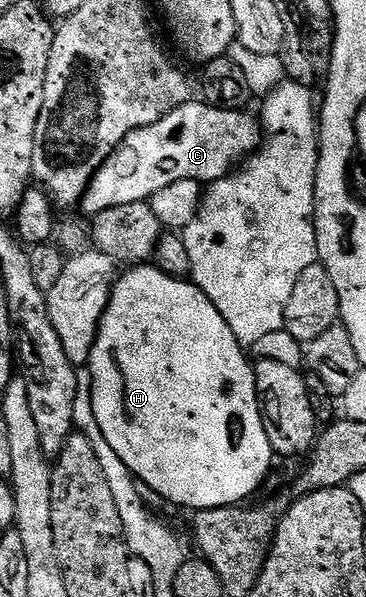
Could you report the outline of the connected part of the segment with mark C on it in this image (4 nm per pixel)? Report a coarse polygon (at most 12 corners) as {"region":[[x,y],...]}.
{"region":[[187,102],[98,167],[90,218],[172,182],[209,186],[260,143],[246,110]]}

